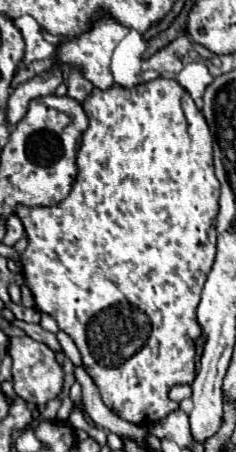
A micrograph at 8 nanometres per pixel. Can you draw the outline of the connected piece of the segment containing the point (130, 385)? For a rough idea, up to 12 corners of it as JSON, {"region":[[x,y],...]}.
{"region":[[94,90],[70,194],[18,204],[36,310],[152,426],[196,378],[212,136]]}

